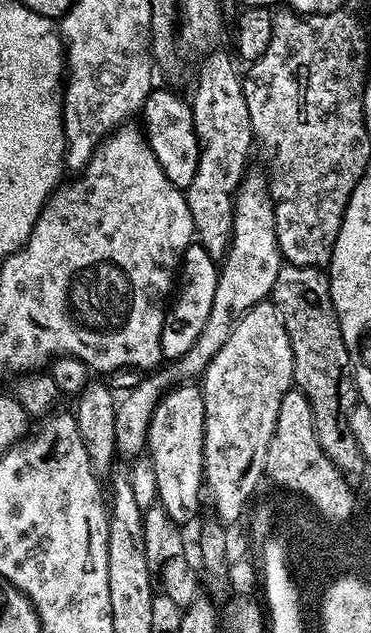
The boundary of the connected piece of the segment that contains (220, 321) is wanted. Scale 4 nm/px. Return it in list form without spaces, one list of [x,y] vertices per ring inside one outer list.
[[[248,170],[234,194],[231,243],[217,271],[213,309],[209,309],[205,329],[201,329],[201,337],[193,341],[189,353],[168,362],[171,363],[168,367],[160,366],[154,373],[148,374],[151,375],[148,379],[141,380],[116,404],[115,450],[120,456],[129,457],[128,460],[138,460],[144,454],[153,409],[157,409],[159,398],[180,383],[198,380],[209,361],[217,357],[217,349],[225,345],[227,334],[234,327],[235,320],[253,305],[264,302],[270,296],[273,281],[277,281],[281,256],[275,232],[275,206],[271,203],[271,190],[267,188],[268,176],[262,170],[259,171]]]

